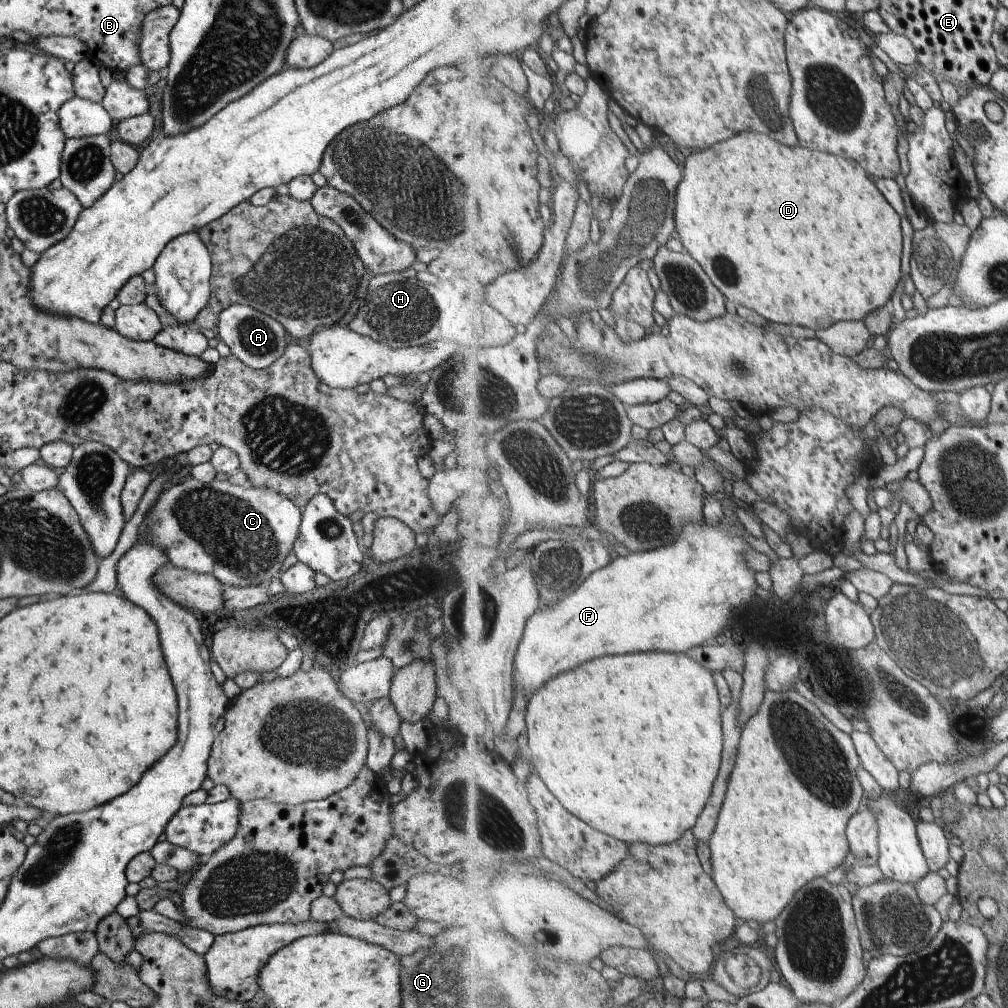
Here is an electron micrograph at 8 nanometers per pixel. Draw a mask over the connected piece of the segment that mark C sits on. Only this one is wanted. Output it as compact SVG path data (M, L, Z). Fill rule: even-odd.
M189 477L178 484L164 485L156 501L150 506L142 523L139 525L136 540L141 541L143 538L147 543L161 549L165 558L168 560L168 564L174 567L185 569L189 572L213 575L223 586L254 587L265 580L270 582L271 578L277 578L279 576L279 568L281 568L285 556L289 554L289 550L292 549L293 543L297 538L300 514L301 509L295 506L284 494L278 493L276 490L265 488L256 489L255 487L246 488L245 486L233 485L226 480L217 480L217 478L203 482L201 480L198 481L196 478Z

